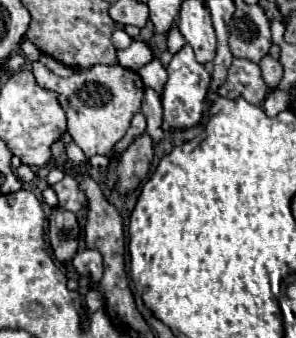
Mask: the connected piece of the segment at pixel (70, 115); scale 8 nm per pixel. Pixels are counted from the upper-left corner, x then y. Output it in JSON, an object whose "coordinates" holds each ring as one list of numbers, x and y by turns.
{"coordinates":[[35,62,35,80,41,88,49,88,57,94,57,100,67,116,67,132,87,158,95,154,109,154,113,146,127,134,131,118,141,108,145,90,141,76,133,70,125,70,119,64,97,64,87,70,73,72,69,78,61,78,49,72,41,62]]}

